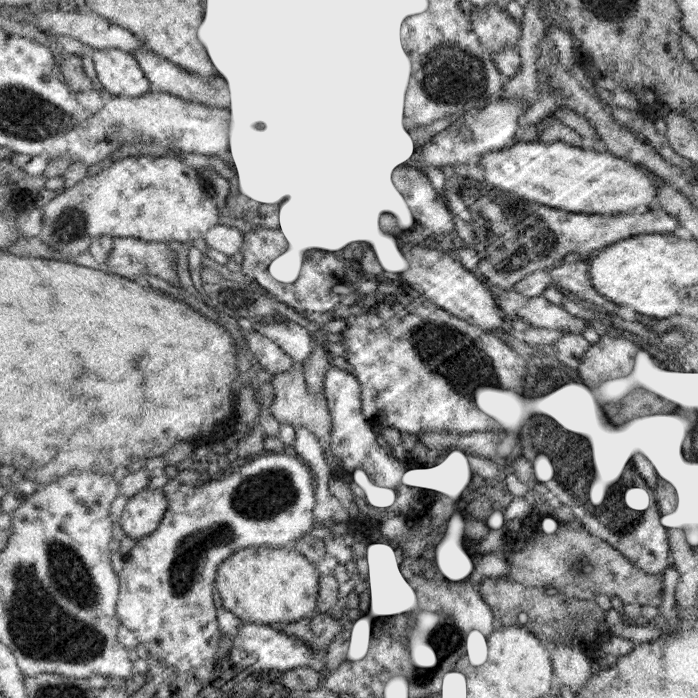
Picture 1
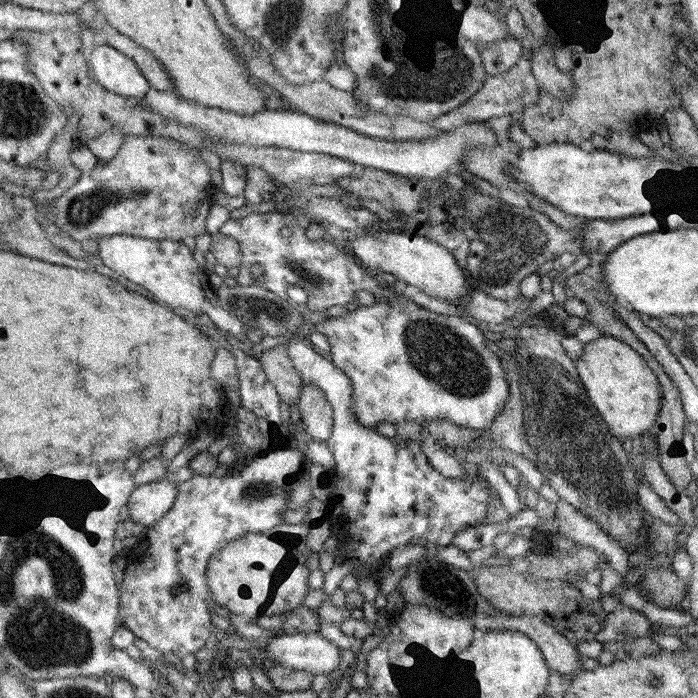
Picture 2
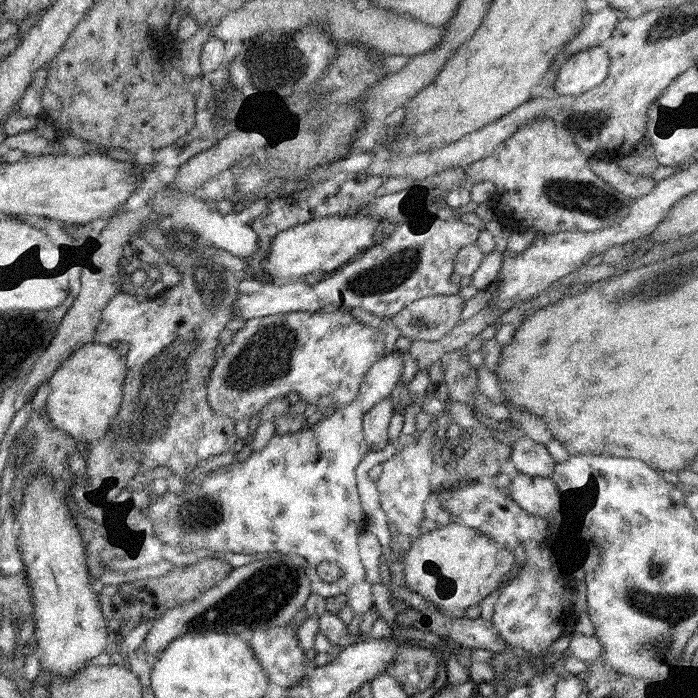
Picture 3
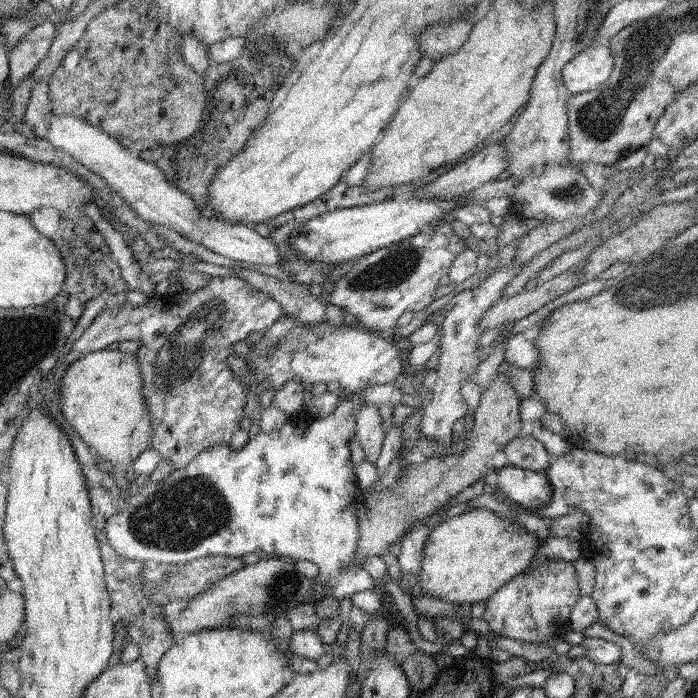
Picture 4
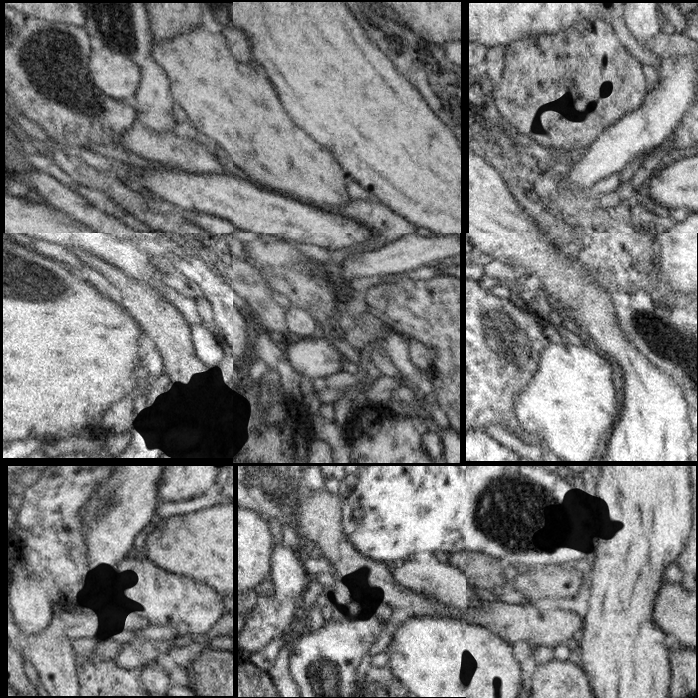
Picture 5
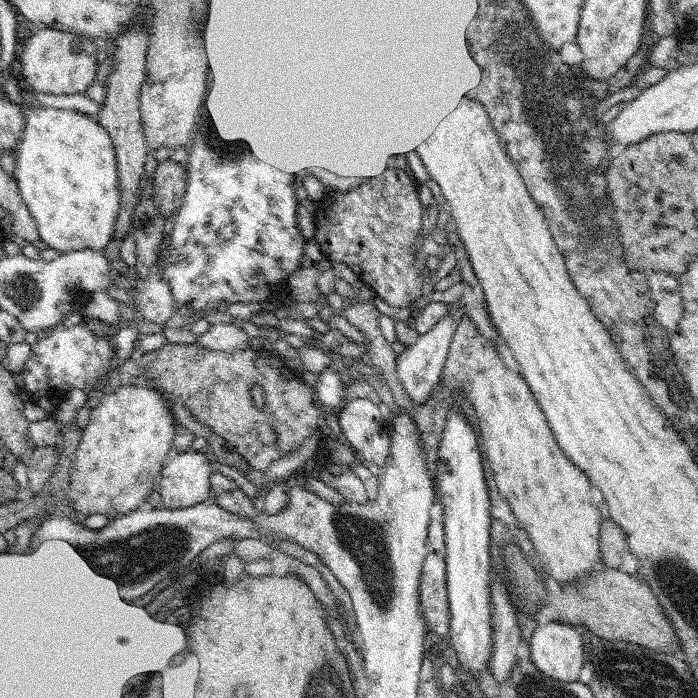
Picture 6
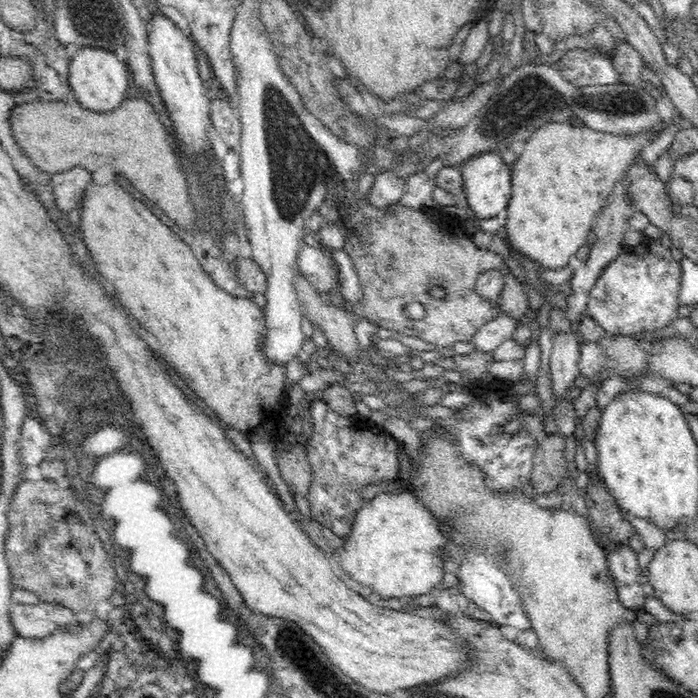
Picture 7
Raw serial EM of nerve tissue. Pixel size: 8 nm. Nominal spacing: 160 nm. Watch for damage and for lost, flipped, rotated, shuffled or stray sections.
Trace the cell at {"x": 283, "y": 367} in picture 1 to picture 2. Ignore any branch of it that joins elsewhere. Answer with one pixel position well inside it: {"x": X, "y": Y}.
{"x": 167, "y": 269}

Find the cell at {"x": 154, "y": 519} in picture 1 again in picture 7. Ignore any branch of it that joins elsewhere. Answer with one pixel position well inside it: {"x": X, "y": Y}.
{"x": 488, "y": 189}

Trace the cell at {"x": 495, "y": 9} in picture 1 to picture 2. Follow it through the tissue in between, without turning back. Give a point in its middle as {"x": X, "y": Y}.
{"x": 481, "y": 28}

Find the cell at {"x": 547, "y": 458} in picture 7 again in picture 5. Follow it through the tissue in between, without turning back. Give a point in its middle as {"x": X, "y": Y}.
{"x": 481, "y": 571}

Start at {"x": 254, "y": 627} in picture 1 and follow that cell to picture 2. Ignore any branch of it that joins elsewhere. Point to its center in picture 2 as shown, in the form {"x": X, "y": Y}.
{"x": 310, "y": 653}

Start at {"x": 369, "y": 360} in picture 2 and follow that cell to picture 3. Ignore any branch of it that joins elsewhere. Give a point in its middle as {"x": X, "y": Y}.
{"x": 319, "y": 358}

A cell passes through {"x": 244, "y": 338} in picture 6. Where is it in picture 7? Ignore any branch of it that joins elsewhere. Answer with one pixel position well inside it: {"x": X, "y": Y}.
{"x": 486, "y": 339}

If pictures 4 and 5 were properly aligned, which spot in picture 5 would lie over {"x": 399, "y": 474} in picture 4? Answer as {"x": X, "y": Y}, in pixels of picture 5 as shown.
{"x": 303, "y": 473}

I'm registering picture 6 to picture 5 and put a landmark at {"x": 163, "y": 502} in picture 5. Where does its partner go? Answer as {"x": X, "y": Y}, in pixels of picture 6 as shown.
{"x": 151, "y": 498}

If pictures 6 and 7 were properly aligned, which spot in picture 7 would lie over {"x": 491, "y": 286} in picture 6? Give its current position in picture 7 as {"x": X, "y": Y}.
{"x": 219, "y": 434}

